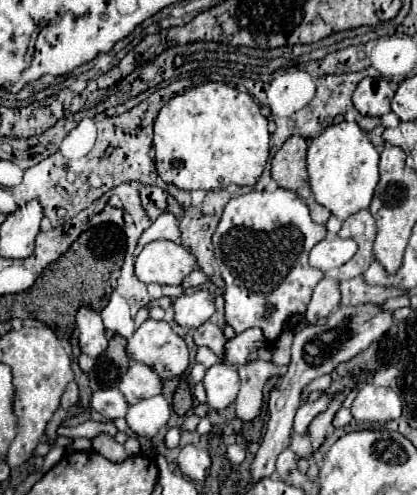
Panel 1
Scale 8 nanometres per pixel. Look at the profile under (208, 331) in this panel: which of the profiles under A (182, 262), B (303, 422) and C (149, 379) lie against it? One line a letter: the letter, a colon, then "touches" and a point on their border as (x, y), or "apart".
A: apart
B: apart
C: apart

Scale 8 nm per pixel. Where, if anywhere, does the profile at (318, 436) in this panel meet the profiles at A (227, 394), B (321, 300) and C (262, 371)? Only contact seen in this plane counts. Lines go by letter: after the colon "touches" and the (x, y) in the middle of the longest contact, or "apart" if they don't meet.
A: apart
B: apart
C: apart

